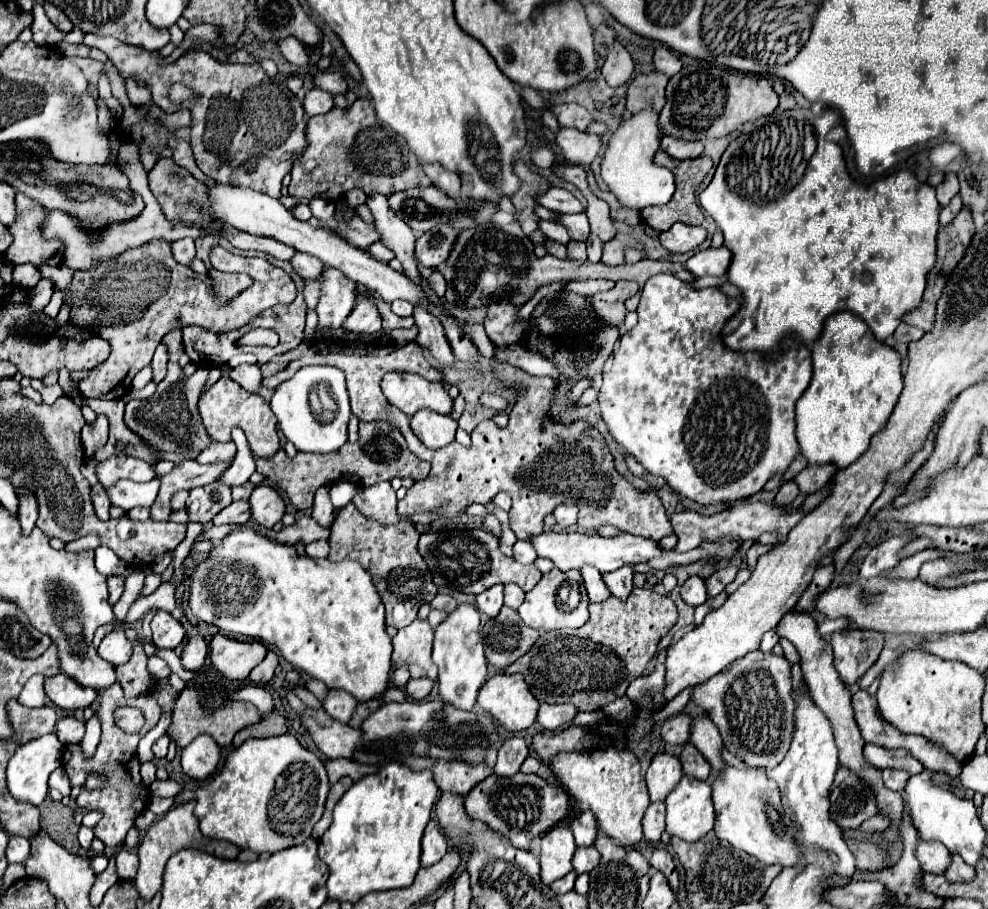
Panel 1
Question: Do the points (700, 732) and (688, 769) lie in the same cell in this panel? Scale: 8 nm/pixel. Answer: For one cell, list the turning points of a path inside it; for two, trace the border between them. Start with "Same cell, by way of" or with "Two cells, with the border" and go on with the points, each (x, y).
Two cells, with the border (689, 742), (699, 750), (699, 753), (711, 765), (711, 779)

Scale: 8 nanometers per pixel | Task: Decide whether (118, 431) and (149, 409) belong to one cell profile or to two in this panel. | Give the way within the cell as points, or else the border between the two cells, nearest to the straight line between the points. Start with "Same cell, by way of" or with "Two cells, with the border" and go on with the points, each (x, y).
Two cells, with the border (126, 404), (124, 408), (125, 425), (138, 436), (141, 436), (141, 439), (144, 439), (145, 443), (156, 451), (156, 458), (158, 460)

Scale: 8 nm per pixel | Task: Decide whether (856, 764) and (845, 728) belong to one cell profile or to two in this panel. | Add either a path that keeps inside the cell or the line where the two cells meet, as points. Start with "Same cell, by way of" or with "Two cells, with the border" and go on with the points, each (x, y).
Same cell, by way of (848, 746)

